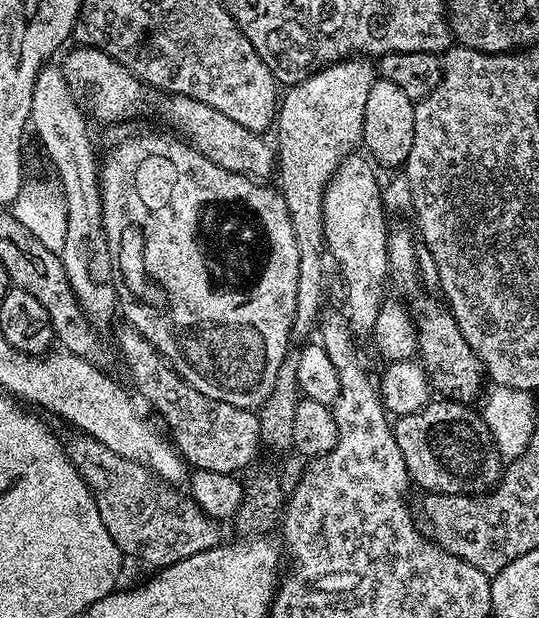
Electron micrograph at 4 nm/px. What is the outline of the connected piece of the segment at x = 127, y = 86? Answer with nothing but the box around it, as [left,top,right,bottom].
[62,46,146,123]

